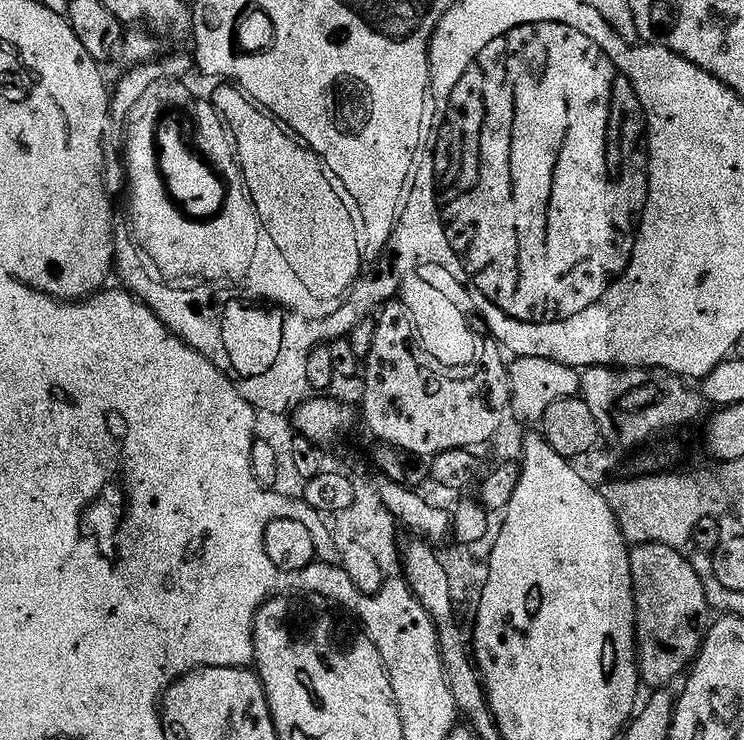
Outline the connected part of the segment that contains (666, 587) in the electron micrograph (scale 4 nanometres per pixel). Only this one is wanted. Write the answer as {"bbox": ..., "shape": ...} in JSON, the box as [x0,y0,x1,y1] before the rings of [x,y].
{"bbox":[630,544,710,690],"shape":[[[638,544],[630,552],[632,589],[636,603],[636,666],[640,670],[641,681],[647,687],[649,684],[652,690],[664,690],[669,687],[671,680],[679,681],[699,656],[700,645],[704,642],[706,621],[710,616],[708,599],[691,559],[684,554],[679,548],[661,544]]]}

